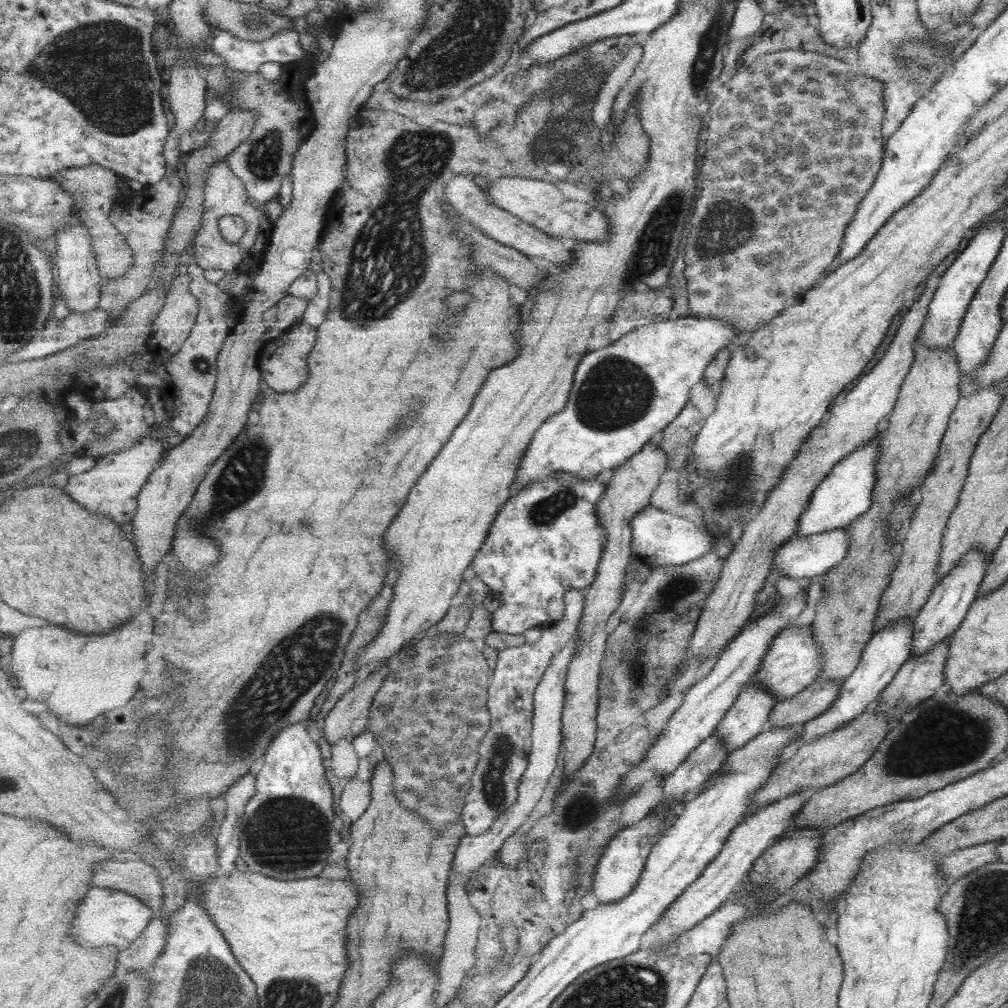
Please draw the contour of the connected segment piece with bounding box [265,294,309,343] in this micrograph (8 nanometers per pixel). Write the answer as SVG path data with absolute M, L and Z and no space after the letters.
M291 294L282 298L278 306L273 307L265 314L265 323L269 331L266 332L266 341L282 336L295 324L303 320L303 315L307 310L309 300L297 298Z

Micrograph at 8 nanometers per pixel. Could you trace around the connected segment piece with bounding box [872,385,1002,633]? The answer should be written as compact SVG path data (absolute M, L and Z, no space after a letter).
M989 385L979 388L975 396L960 396L955 410L951 412L947 428L938 444L935 461L916 488L914 509L900 536L899 558L888 576L888 585L879 597L877 612L872 622L872 633L896 622L900 616L914 617L927 600L931 589L937 584L939 578L935 570L943 530L949 513L957 504L977 439L991 424L1001 402L1001 398L995 394L995 389Z

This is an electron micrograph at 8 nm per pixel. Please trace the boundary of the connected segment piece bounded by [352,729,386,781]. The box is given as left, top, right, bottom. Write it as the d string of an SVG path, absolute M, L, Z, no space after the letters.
M368 729L352 741L360 758L360 767L356 777L370 781L378 764L386 760L384 747Z

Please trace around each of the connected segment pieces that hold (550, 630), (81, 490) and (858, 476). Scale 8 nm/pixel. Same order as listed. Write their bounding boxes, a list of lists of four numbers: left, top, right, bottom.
[[462,589,585,836],[65,433,168,524],[795,436,877,536]]

